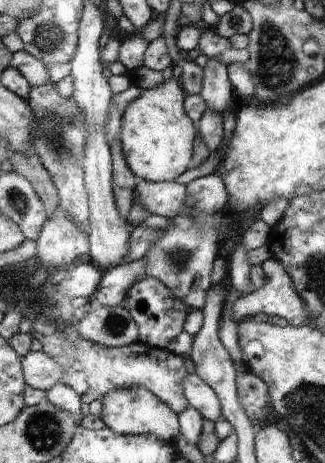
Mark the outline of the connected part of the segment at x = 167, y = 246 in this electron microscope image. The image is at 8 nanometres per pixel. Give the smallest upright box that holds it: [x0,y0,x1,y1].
[143,172,227,311]

